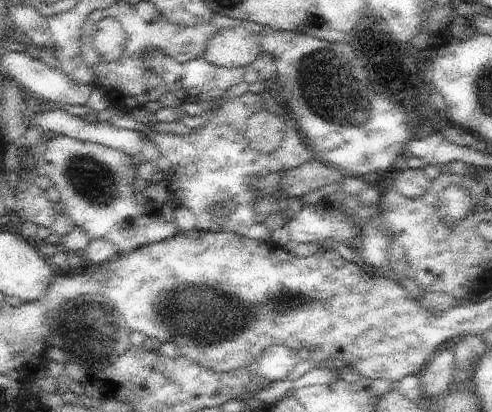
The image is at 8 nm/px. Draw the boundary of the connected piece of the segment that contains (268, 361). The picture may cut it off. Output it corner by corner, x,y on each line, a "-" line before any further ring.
271,345
257,360
257,374
263,376
268,384
279,382
288,378
300,360
296,350
285,345

